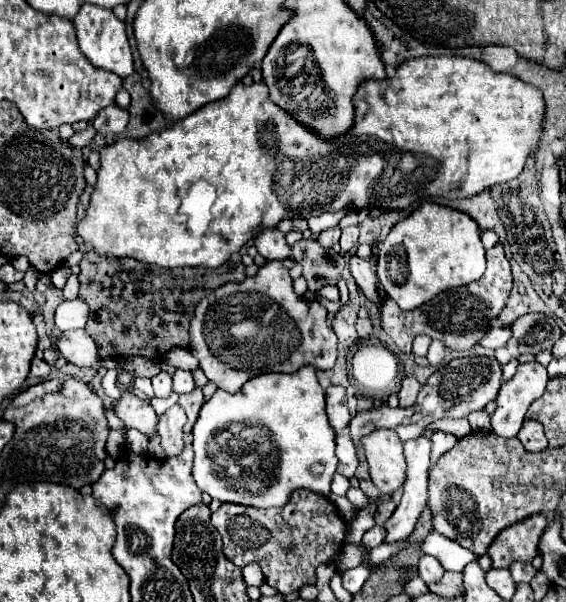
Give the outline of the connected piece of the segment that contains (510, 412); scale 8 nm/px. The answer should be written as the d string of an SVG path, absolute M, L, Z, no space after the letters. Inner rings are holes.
M536 361L520 363L516 375L500 387L496 397L496 411L490 417L492 431L502 437L516 437L530 403L542 397L546 383L546 367Z

